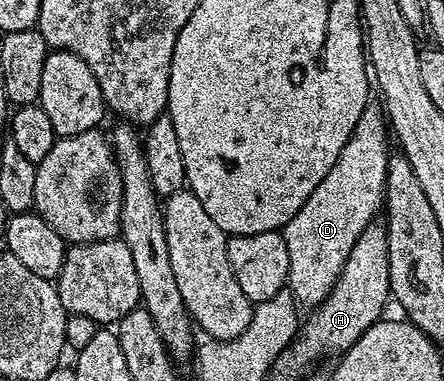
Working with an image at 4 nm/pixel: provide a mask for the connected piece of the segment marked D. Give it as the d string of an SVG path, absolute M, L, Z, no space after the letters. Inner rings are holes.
M376 105L363 108L363 116L359 116L351 140L343 144L335 168L327 172L323 184L311 192L307 204L283 227L289 261L287 286L302 307L317 306L331 292L347 256L351 256L351 248L355 248L355 240L359 240L363 228L378 217L377 209L382 209L391 155L391 126L384 109Z

